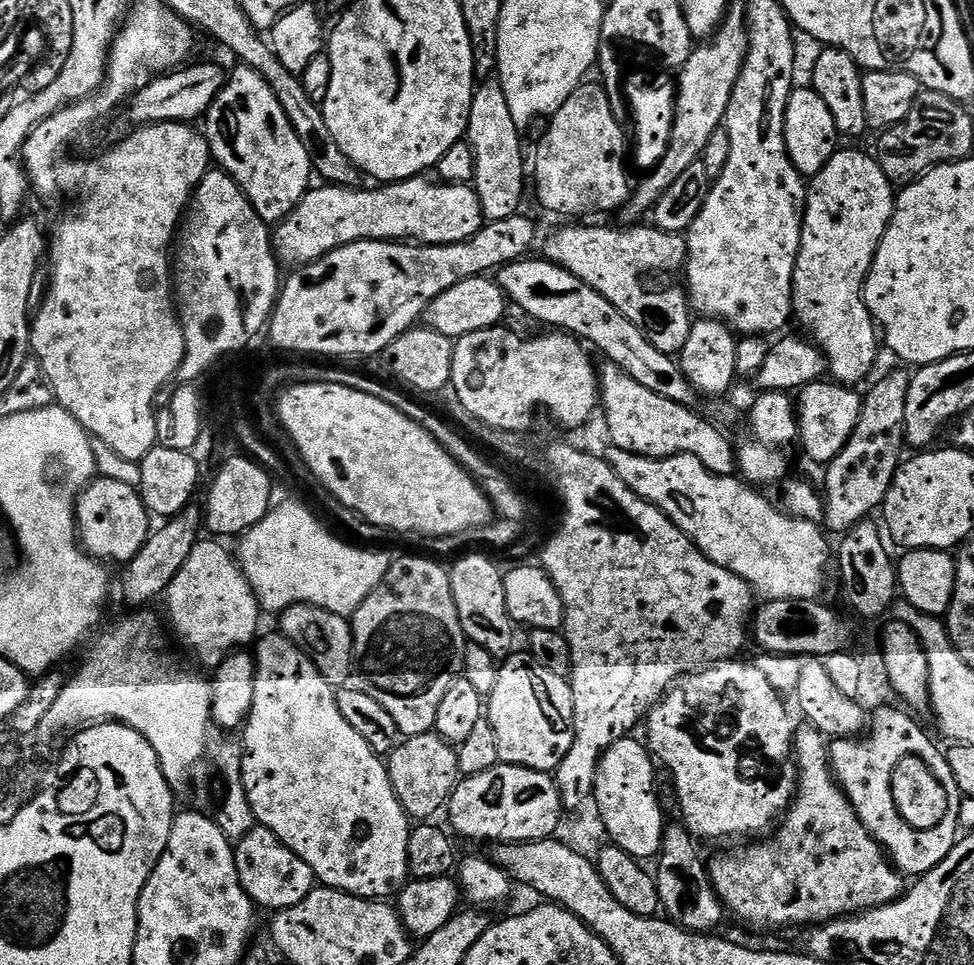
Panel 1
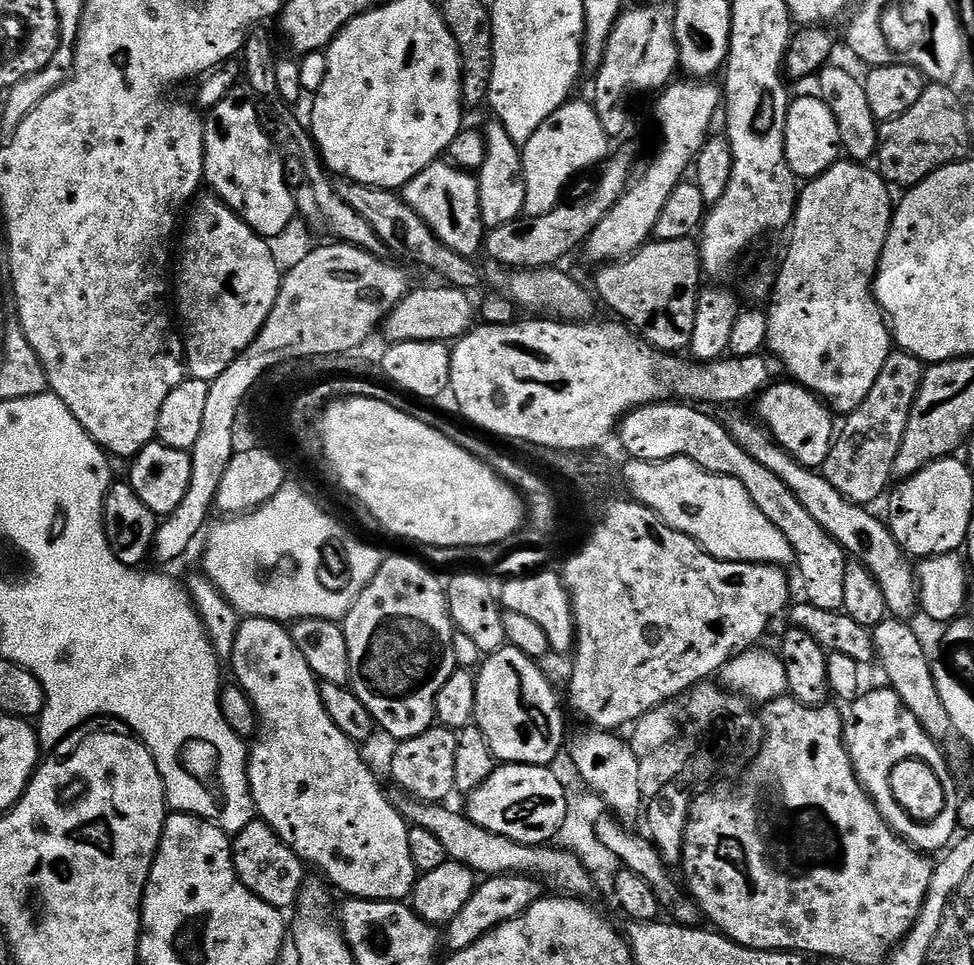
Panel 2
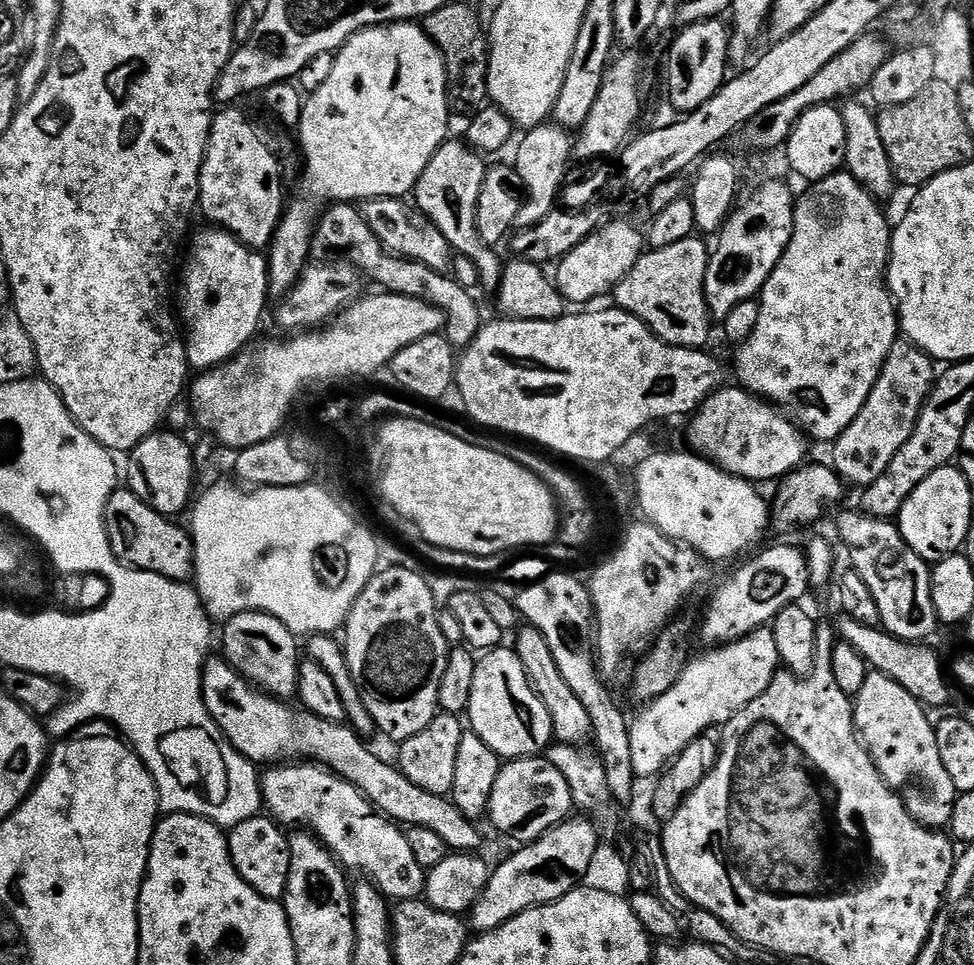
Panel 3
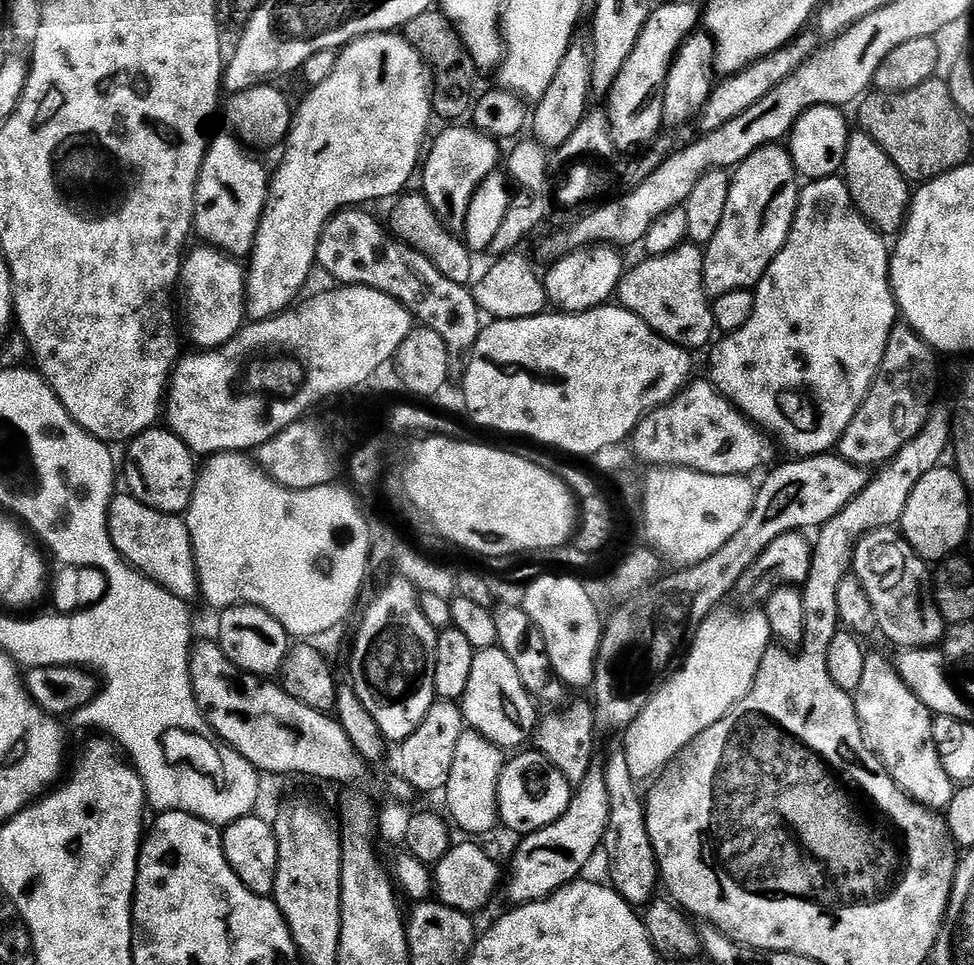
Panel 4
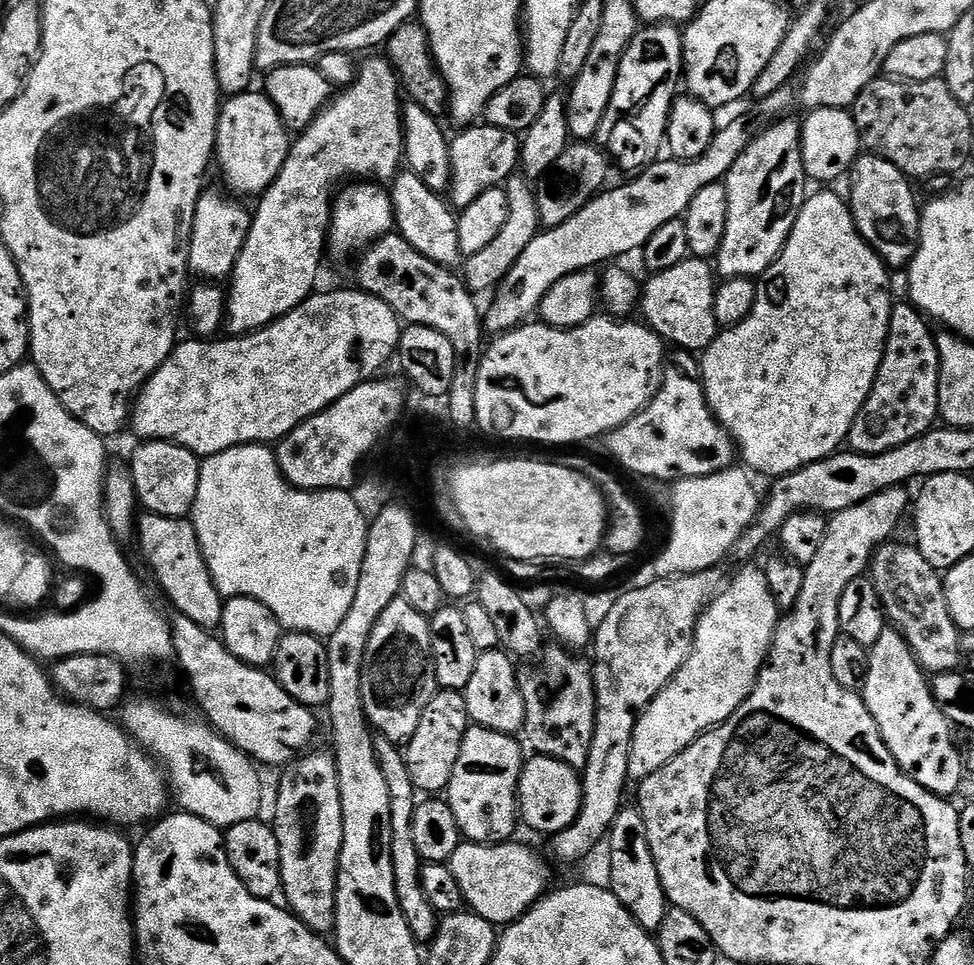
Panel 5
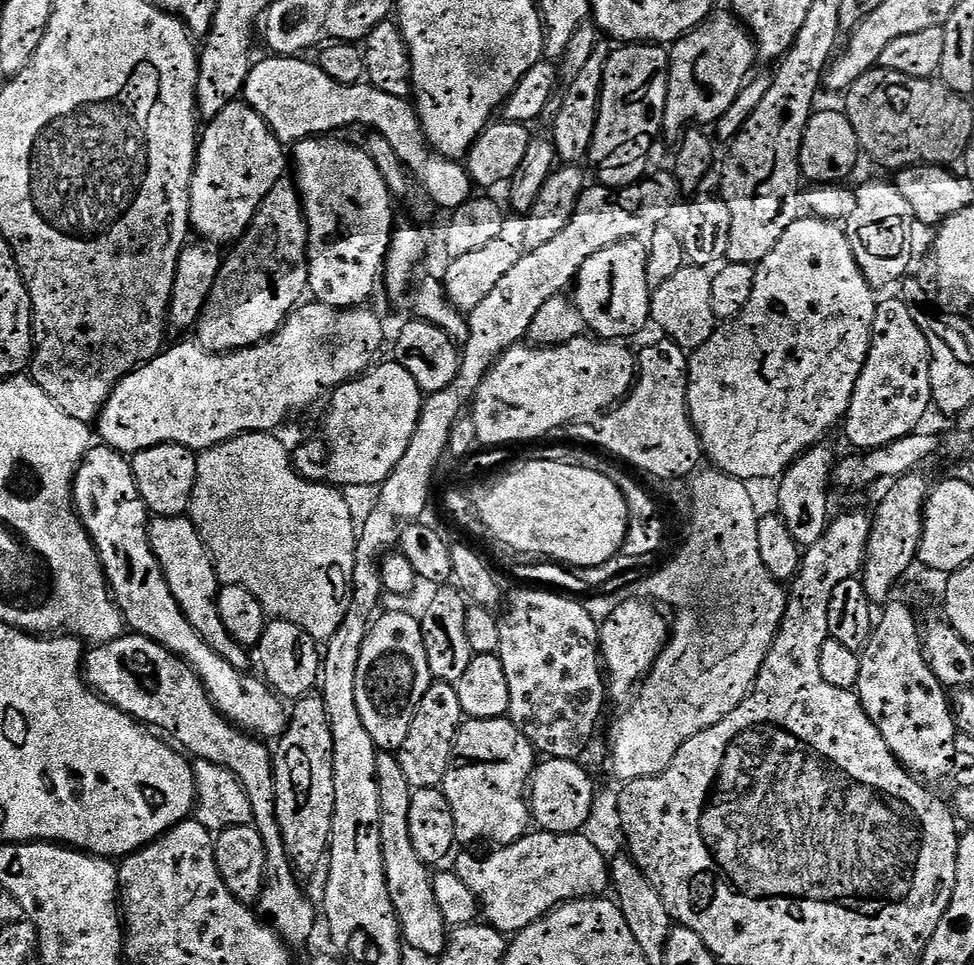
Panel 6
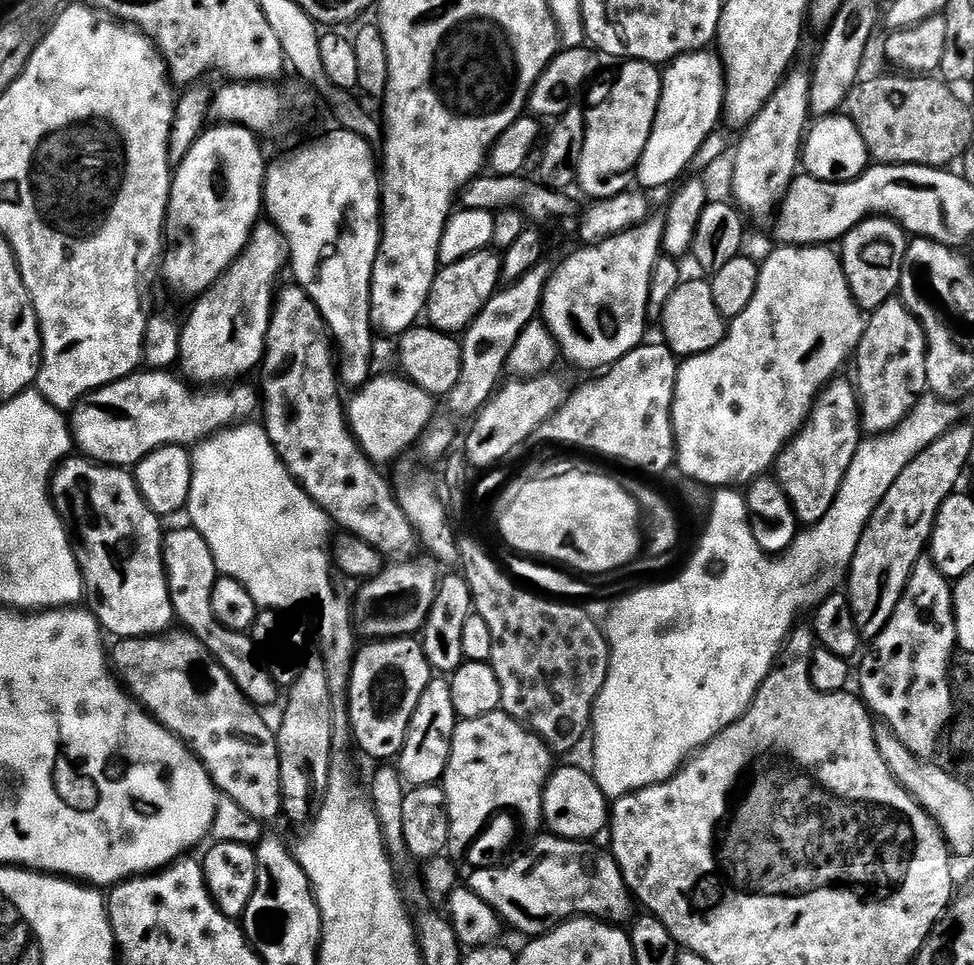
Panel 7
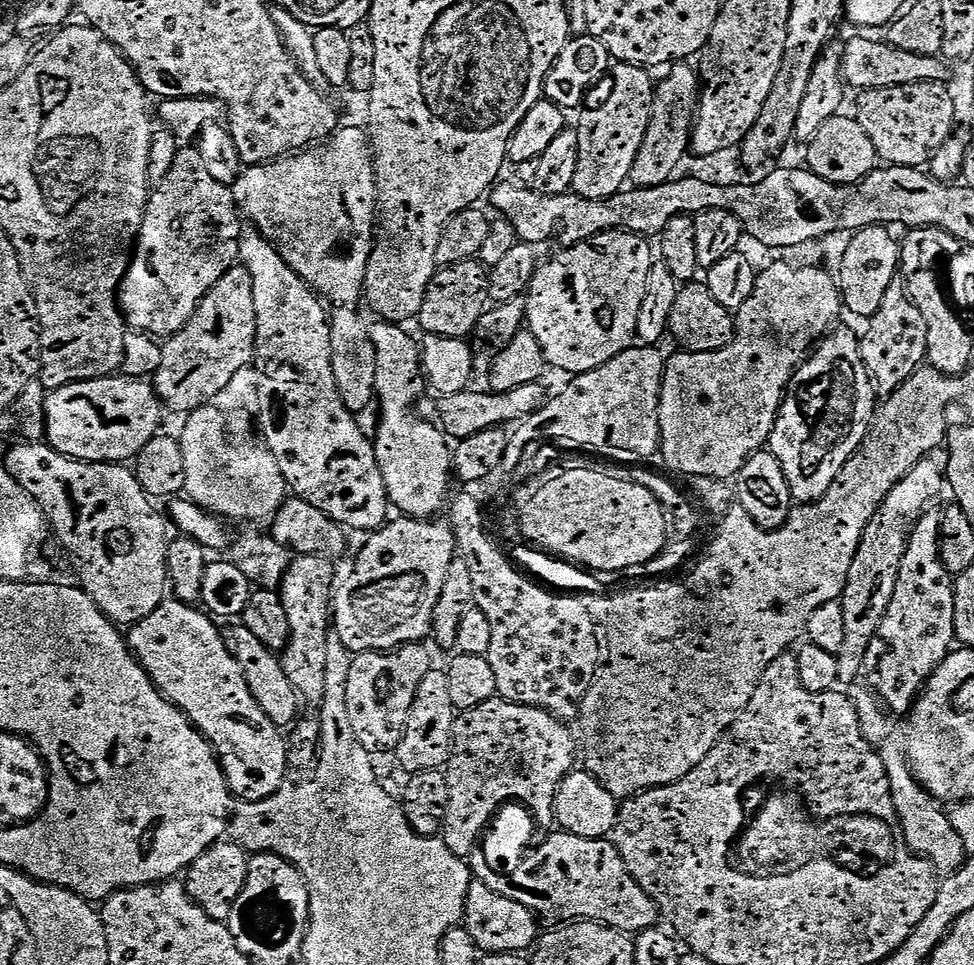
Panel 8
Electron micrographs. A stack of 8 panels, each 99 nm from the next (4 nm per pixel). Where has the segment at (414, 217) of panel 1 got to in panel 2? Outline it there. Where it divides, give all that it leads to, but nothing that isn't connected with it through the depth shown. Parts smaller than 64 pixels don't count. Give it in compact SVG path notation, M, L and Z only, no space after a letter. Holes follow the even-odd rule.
M437 162L426 166L410 183L404 185L402 195L408 204L434 230L436 237L450 250L467 257L475 257L486 239L486 229L480 217L480 181L473 173L451 162Z

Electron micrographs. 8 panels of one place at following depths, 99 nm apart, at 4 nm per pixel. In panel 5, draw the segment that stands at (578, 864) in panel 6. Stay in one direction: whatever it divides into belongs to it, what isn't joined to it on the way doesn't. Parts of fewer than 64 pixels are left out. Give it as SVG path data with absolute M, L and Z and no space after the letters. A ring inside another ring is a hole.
M462 842L458 850L454 850L450 861L458 890L462 890L464 895L465 905L476 915L486 918L486 922L497 926L510 925L525 916L553 887L553 865L541 853L540 857L534 849L516 843Z

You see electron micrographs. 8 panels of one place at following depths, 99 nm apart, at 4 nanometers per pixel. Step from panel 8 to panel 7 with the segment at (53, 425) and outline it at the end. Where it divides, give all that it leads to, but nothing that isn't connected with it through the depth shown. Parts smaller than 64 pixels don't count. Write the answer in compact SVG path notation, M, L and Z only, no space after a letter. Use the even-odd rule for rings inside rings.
M137 370L132 373L131 376L127 376L126 378L122 378L121 380L114 381L113 384L110 384L110 390L114 390L114 396L122 396L124 398L124 402L122 404L126 404L126 412L122 414L122 412L116 412L116 414L112 414L112 412L102 412L102 410L86 410L84 414L80 414L78 418L70 418L70 427L72 430L72 439L74 441L75 447L77 449L80 448L85 457L91 458L102 464L114 464L117 466L135 466L139 464L142 458L146 458L153 452L154 450L158 450L159 448L165 448L167 444L179 444L181 446L192 446L197 442L209 437L213 432L219 432L221 430L227 429L229 426L235 425L237 422L243 421L245 418L251 417L248 416L252 411L257 411L258 408L258 392L256 392L252 388L232 388L227 392L227 387L224 386L212 386L207 390L200 390L204 392L195 392L193 385L191 383L185 382L179 375L171 376L173 373L168 370Z

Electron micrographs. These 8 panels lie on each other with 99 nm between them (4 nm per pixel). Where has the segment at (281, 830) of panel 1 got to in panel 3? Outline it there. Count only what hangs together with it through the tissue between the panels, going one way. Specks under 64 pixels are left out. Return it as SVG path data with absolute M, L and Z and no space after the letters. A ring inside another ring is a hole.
M247 610L237 611L235 614L229 615L232 616L224 624L224 652L222 652L223 659L227 660L245 680L256 685L257 688L268 693L269 696L275 696L277 698L290 698L296 696L296 683L298 682L298 670L300 669L300 662L302 659L302 648L300 648L296 643L298 643L297 637L288 629L285 624L278 622L278 618L273 616L268 616L265 612L250 612ZM288 762L283 766L272 766L267 769L268 772L264 776L264 792L262 791L262 804L265 809L281 825L289 826L288 824L296 824L297 829L300 830L311 830L316 839L320 841L321 844L324 845L325 848L328 849L329 852L332 853L333 856L336 857L340 862L341 868L347 870L349 873L352 872L361 872L363 879L367 881L367 883L374 884L376 889L384 895L389 901L399 902L402 900L418 900L421 899L425 895L426 892L426 869L422 866L418 866L417 860L414 858L414 853L410 851L410 842L408 841L407 835L393 821L389 820L387 816L381 816L379 812L373 808L372 803L365 796L362 795L361 792L353 784L350 782L346 782L343 780L341 776L336 775L335 772L329 772L327 767L323 764L317 764L315 762Z

